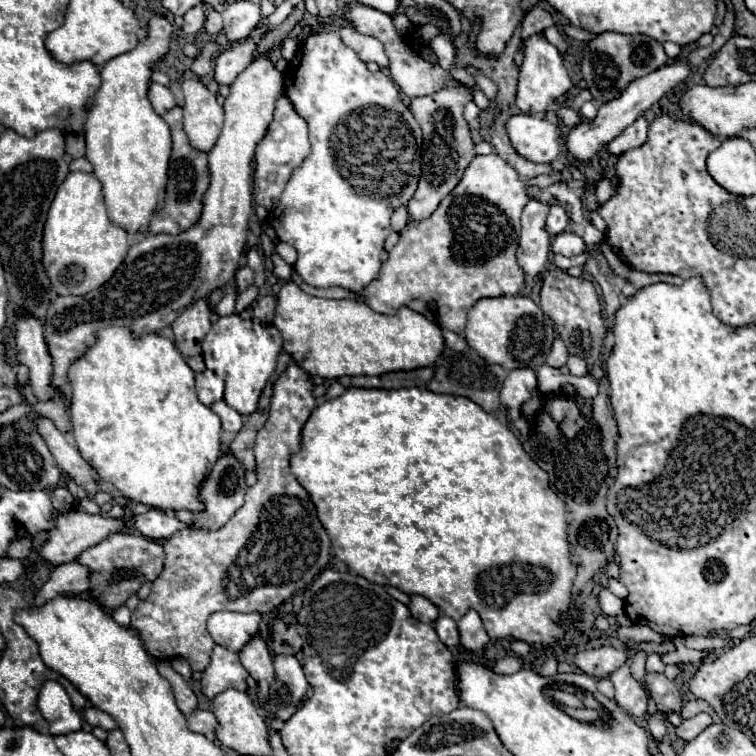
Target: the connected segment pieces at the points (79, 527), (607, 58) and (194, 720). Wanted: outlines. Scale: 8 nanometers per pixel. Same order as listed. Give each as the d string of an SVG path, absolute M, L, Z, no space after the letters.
M68 510L58 514L56 526L48 532L48 540L42 548L42 558L54 566L58 564L66 564L76 560L76 556L80 556L80 552L96 546L100 540L106 540L110 534L116 534L124 528L124 518L110 518L110 516L102 516L102 514L84 514L84 512L76 512L76 510Z
M604 32L586 44L584 56L582 56L582 76L588 84L586 88L590 90L594 100L604 104L604 102L620 96L620 92L624 92L624 88L632 80L642 78L650 72L656 72L666 62L668 62L668 56L666 56L662 44L644 34L626 36L626 34L616 34L616 32Z
M194 710L190 716L188 716L188 728L192 732L198 732L198 734L212 734L214 728L218 726L218 720L216 716L210 712L210 710Z

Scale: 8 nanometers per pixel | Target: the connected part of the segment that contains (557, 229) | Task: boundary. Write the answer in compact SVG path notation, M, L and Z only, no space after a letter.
M554 204L554 206L550 206L550 214L548 214L548 218L546 218L544 228L546 228L546 232L548 232L550 236L556 236L556 234L560 234L560 232L566 230L568 222L570 222L568 210L566 210L562 204Z

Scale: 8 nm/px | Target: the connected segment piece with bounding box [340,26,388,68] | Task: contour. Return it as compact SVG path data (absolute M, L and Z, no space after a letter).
M344 26L340 30L340 38L348 48L352 48L360 56L360 60L376 62L380 68L388 66L388 56L384 52L384 46L374 36L364 36L364 34L356 32L354 28Z

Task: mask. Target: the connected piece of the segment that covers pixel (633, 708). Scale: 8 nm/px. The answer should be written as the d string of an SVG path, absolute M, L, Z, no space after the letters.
M624 664L620 666L610 680L614 682L616 688L616 704L620 704L620 708L624 708L630 716L634 716L636 720L642 720L646 716L646 706L648 706L648 698L644 688L632 678L630 668Z

